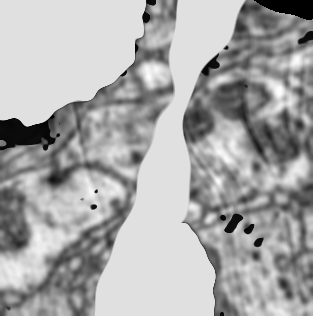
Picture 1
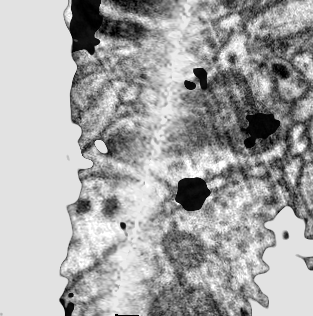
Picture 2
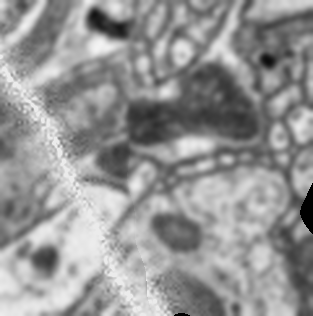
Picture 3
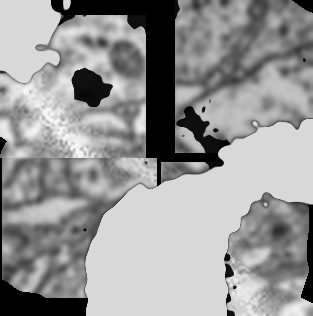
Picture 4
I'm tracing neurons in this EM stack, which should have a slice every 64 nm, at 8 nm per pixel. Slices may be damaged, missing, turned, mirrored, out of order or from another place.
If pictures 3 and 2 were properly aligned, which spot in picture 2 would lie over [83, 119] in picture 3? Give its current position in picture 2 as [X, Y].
[85, 107]

